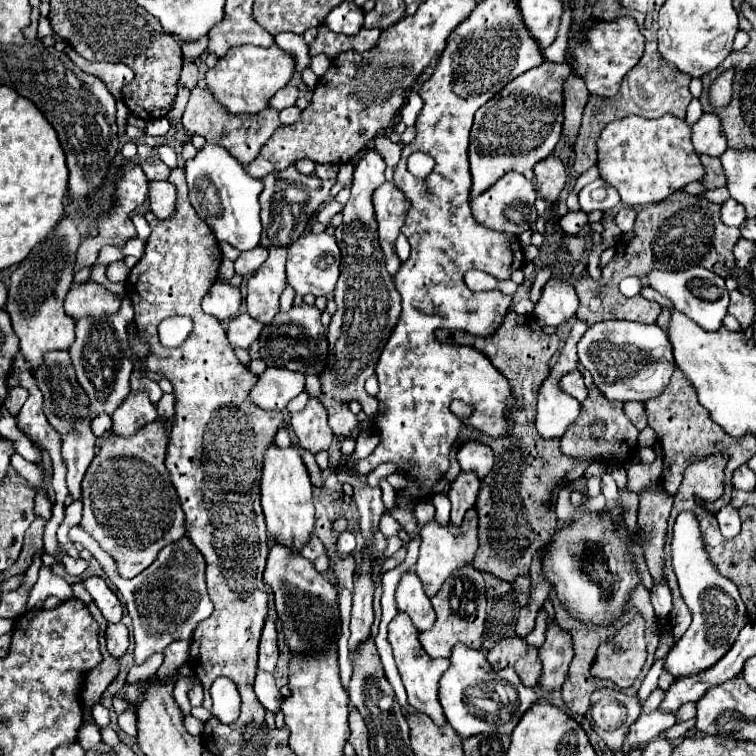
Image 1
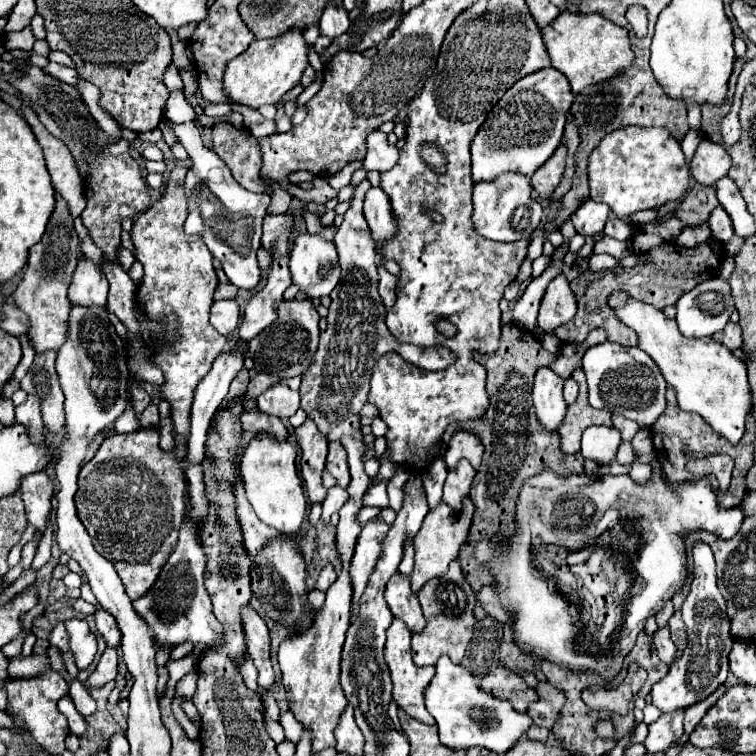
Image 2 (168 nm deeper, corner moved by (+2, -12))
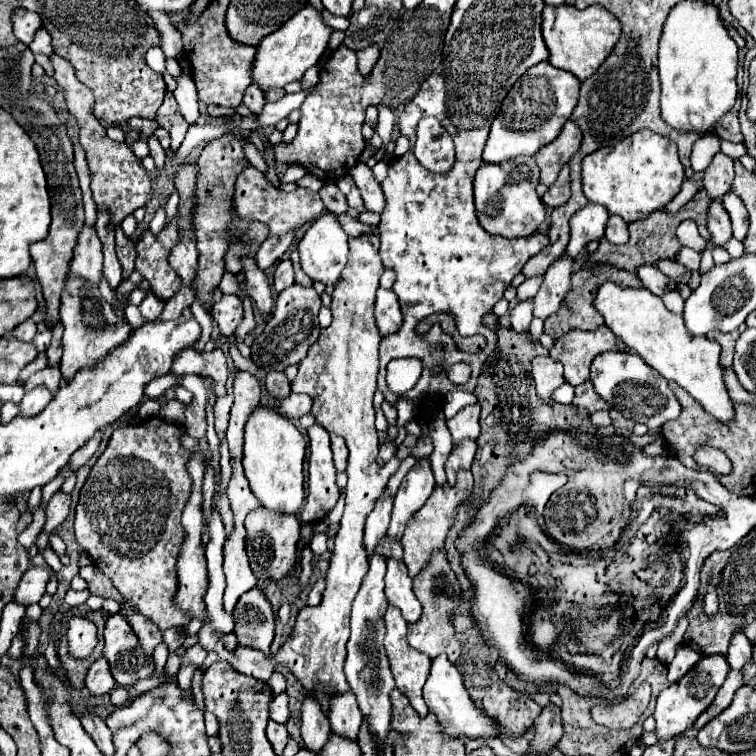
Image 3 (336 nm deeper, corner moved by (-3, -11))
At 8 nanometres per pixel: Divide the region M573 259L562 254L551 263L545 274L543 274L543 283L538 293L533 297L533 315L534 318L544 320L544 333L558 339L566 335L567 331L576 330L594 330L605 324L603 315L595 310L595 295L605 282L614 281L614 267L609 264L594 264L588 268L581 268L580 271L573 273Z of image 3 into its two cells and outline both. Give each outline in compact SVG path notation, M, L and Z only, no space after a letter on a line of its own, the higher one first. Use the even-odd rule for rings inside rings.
M562 254L545 271L542 286L533 297L534 318L546 320L566 304L567 295L572 290L572 264L573 259Z
M594 264L588 268L581 268L572 274L572 290L568 293L566 304L563 304L562 309L548 319L544 320L544 333L551 335L554 339L558 339L566 335L567 331L576 330L594 330L605 324L603 315L595 310L594 299L595 295L605 282L614 281L614 267L609 264Z

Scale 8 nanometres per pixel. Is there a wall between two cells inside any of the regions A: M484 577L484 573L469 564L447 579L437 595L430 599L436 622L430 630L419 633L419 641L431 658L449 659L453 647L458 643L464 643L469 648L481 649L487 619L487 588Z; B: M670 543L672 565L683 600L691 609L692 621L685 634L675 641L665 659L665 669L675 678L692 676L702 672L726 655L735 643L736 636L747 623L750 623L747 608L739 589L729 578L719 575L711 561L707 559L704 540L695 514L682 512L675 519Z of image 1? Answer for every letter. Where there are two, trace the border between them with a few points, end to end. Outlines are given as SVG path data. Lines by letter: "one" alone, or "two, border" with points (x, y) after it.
A: one
B: one

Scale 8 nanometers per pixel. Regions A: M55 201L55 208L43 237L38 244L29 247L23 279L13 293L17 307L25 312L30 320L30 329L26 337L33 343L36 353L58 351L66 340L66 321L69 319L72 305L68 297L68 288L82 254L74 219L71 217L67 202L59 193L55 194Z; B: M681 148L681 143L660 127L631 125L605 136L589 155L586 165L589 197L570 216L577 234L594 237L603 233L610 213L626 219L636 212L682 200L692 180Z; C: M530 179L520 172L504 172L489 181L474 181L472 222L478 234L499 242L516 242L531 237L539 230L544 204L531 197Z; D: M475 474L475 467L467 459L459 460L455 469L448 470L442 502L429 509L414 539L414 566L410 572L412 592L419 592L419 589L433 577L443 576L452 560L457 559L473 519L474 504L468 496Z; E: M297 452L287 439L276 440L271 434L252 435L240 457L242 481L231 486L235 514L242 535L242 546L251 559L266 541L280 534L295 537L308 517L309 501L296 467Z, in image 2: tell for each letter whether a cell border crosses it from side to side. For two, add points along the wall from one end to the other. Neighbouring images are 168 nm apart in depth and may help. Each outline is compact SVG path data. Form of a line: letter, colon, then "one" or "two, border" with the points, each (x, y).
A: one
B: two, border (588, 199), (601, 201), (609, 208), (610, 212)
C: one
D: two, border (467, 497), (460, 502), (460, 507), (457, 510), (442, 500)
E: two, border (242, 481), (246, 498), (254, 513), (265, 524), (281, 533)

